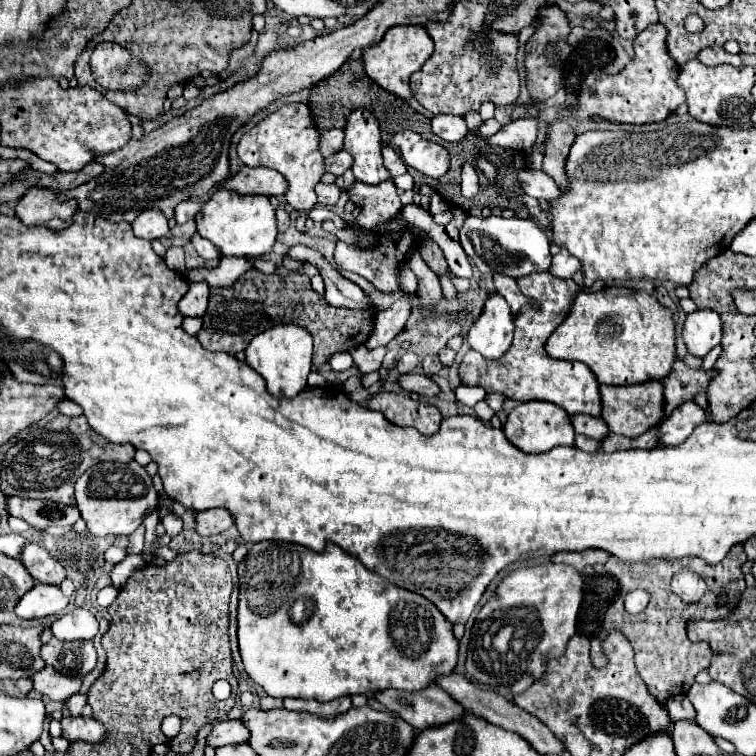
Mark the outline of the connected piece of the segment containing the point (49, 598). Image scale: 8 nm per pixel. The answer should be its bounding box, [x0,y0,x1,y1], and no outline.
[15,582,69,620]

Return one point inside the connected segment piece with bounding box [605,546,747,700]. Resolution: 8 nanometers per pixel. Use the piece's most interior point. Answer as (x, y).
(667, 660)

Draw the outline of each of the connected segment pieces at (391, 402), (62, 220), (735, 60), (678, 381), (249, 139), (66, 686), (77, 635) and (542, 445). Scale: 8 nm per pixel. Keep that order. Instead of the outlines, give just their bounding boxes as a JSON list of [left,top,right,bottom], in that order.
[[369,392,441,436],[15,186,77,230],[697,48,741,66],[663,358,715,418],[237,104,325,212],[31,666,81,702],[51,608,99,640],[503,402,575,454]]

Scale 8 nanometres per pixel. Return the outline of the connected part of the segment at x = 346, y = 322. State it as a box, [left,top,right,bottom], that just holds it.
[197,270,373,366]

